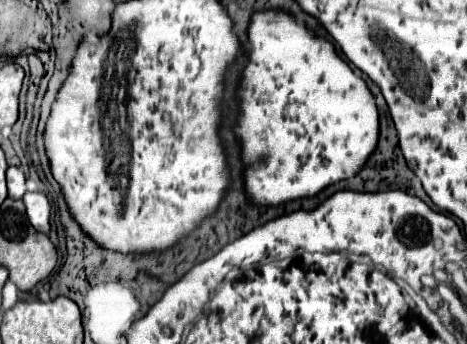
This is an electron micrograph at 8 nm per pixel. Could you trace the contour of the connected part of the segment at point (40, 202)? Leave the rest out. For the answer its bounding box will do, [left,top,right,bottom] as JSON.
[24,193,50,233]

